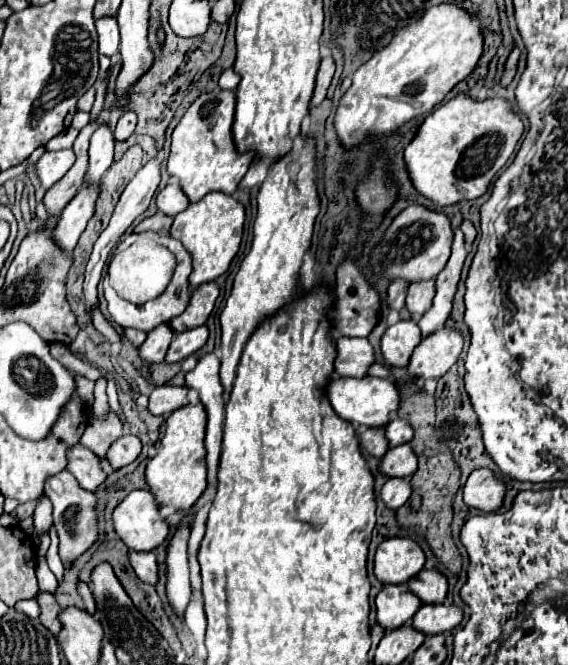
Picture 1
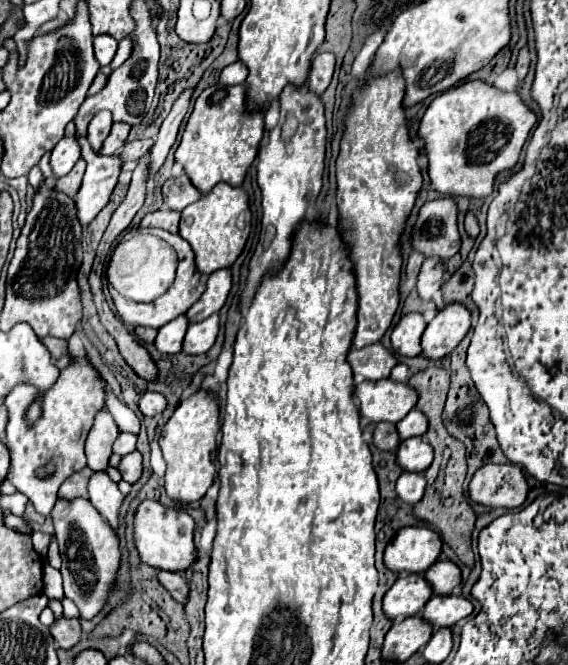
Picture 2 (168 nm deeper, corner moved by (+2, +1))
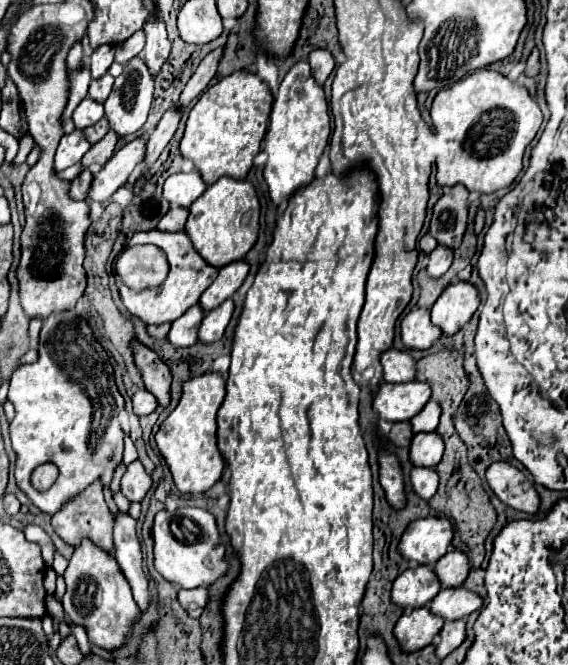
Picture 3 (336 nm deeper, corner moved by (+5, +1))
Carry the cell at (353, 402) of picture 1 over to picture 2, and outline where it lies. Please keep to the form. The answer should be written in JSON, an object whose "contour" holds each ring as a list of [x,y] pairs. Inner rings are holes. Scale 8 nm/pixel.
{"contour":[[[395,380],[361,382],[355,390],[355,404],[369,422],[399,422],[417,404],[417,390]]]}

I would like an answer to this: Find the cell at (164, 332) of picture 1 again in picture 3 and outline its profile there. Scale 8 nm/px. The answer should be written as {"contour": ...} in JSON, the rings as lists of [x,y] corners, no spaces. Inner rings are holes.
{"contour":[[[192,306],[178,320],[174,320],[172,328],[168,332],[170,344],[174,344],[176,348],[192,346],[196,342],[196,332],[198,332],[198,326],[202,322],[202,316],[204,316],[202,308],[200,306]]]}

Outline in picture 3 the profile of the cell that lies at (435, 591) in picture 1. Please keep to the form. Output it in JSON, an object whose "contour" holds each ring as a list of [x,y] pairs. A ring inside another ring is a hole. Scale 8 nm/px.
{"contour":[[[448,550],[448,554],[442,556],[434,566],[434,574],[438,576],[442,588],[462,586],[468,572],[470,572],[468,556],[460,550]]]}

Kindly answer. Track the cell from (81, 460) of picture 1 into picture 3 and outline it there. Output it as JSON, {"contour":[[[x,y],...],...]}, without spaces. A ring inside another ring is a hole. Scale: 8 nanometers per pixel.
{"contour":[[[114,514],[114,554],[116,560],[132,586],[134,600],[140,610],[148,606],[148,580],[142,572],[142,554],[136,538],[136,522],[130,514]]]}

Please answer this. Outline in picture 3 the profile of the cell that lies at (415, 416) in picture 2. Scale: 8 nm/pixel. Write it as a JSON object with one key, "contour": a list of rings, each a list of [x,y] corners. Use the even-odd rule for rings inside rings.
{"contour":[[[428,400],[428,404],[422,408],[422,412],[418,416],[414,416],[410,420],[412,424],[412,432],[434,432],[438,426],[438,418],[440,418],[440,406],[434,400]]]}

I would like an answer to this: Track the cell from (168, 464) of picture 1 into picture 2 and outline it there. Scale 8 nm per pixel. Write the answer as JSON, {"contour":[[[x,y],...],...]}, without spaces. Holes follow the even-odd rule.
{"contour":[[[199,390],[183,400],[173,416],[163,426],[163,434],[159,438],[159,446],[163,450],[163,458],[167,460],[165,472],[165,490],[171,500],[177,502],[195,502],[205,496],[209,486],[215,480],[215,452],[217,452],[217,432],[219,432],[219,400],[207,394],[207,390]]]}

